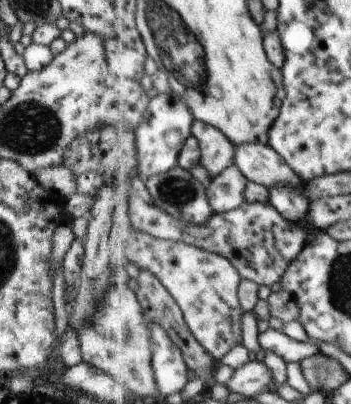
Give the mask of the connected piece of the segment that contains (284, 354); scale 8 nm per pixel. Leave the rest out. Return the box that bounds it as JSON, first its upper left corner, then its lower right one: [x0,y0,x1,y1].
[260,328,322,364]

